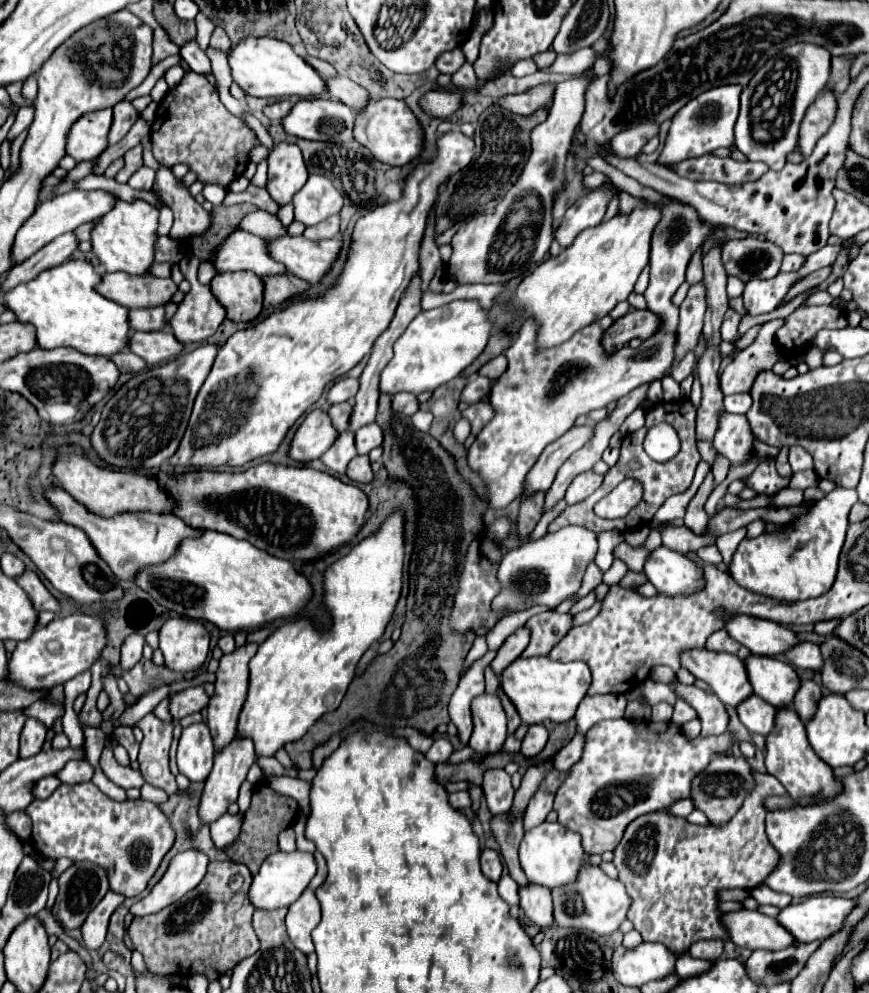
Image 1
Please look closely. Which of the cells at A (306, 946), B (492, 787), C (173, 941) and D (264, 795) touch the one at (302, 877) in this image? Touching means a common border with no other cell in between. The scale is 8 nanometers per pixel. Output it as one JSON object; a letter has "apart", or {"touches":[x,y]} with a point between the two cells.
{"A":{"touches":[297,898]},"B":"apart","C":{"touches":[248,893]},"D":{"touches":[264,860]}}

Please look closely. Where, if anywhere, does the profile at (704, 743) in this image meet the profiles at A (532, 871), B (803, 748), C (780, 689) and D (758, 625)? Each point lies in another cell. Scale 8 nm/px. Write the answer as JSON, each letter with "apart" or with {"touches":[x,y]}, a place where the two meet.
{"A":{"touches":[575,832]},"B":"apart","C":"apart","D":"apart"}

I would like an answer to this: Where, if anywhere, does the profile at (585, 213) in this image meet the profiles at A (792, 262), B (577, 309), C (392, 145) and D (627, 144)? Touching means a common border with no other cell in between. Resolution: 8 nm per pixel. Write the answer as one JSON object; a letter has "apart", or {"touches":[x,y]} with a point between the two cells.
{"A":"apart","B":{"touches":[581,232]},"C":"apart","D":"apart"}

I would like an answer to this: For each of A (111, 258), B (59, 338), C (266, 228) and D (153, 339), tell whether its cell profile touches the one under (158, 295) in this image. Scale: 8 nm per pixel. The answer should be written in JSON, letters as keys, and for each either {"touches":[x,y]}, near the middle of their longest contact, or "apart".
{"A":{"touches":[126,272]},"B":{"touches":[107,297]},"C":"apart","D":"apart"}

